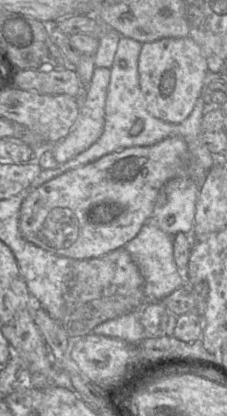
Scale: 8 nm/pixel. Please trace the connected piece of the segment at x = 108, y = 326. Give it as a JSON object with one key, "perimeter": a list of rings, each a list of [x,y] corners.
{"perimeter":[[[133,310],[107,320],[96,326],[91,333],[121,339],[129,344],[138,344],[147,338],[140,322],[140,310]]]}

